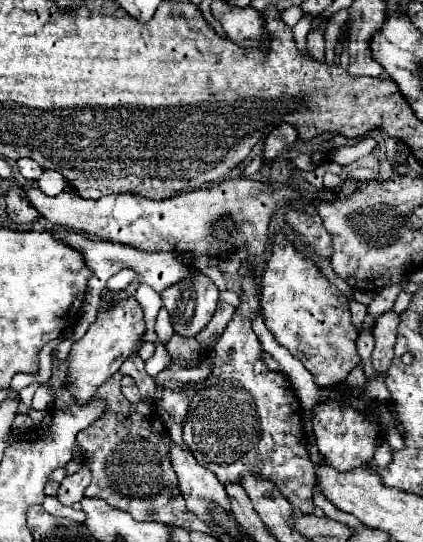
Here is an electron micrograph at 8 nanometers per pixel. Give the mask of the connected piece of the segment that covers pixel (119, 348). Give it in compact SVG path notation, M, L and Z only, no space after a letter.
M136 298L120 300L116 302L110 310L102 310L96 318L96 322L88 328L88 332L74 342L70 356L68 356L68 376L66 376L66 386L74 400L84 406L88 404L96 390L120 370L122 362L132 354L136 340L144 336L144 316L142 308L136 302Z

